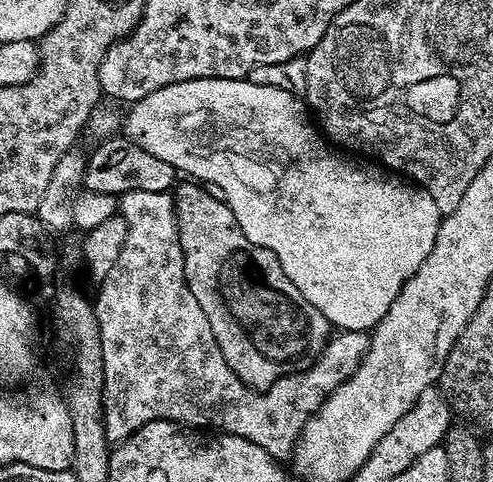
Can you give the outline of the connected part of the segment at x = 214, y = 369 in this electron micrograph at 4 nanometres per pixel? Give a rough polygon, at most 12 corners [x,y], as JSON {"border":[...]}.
{"border":[[130,191],[93,299],[104,433],[149,421],[290,460],[359,367],[340,330],[266,391],[184,280],[174,198]]}

